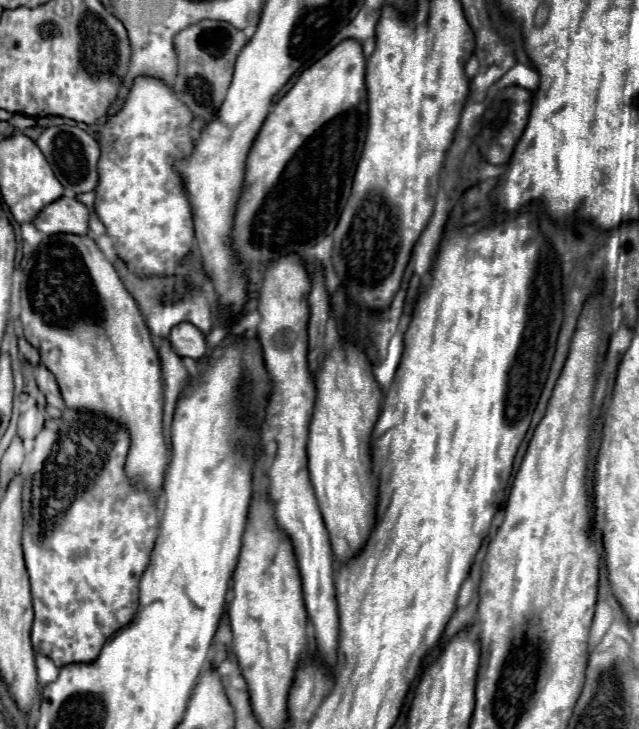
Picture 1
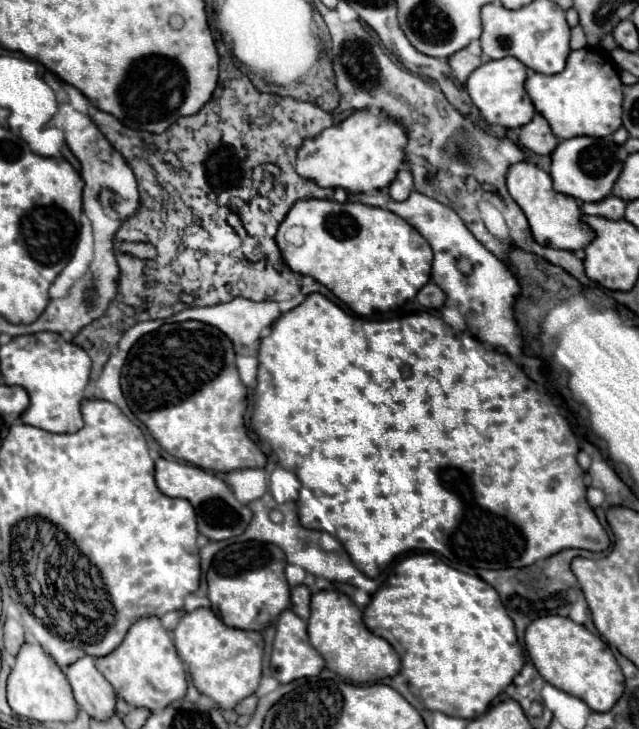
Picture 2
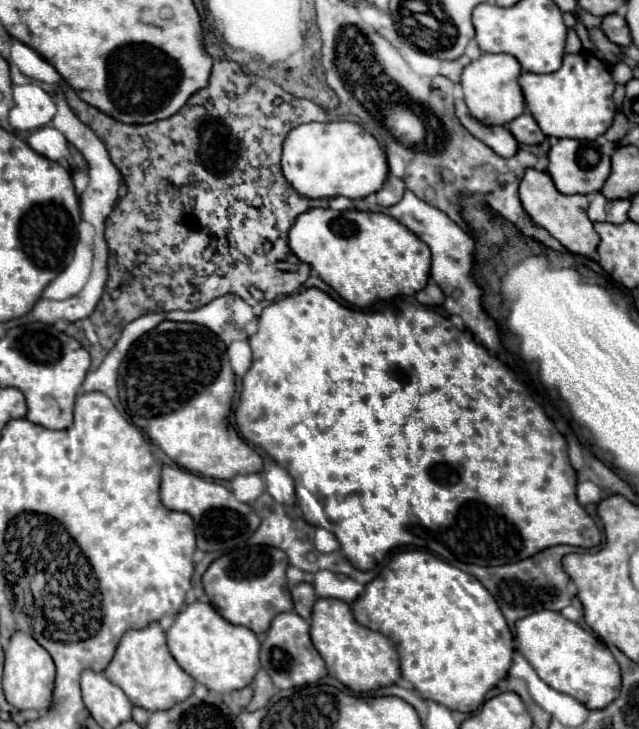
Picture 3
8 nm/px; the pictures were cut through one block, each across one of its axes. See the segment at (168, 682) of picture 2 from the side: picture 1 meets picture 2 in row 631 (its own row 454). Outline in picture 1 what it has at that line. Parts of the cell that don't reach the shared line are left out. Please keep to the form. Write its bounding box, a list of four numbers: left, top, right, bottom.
[20,234,168,494]

